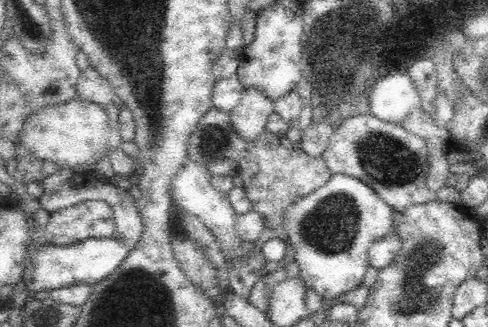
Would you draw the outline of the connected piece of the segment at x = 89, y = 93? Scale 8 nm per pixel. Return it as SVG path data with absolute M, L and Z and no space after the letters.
M89 66L79 74L77 96L79 96L79 100L93 102L93 104L105 108L107 104L111 104L115 100L117 92L107 78L103 78L93 66Z

